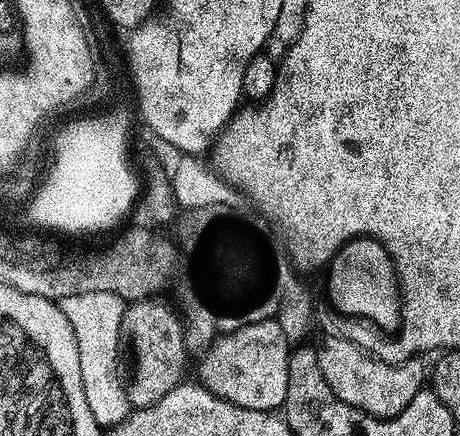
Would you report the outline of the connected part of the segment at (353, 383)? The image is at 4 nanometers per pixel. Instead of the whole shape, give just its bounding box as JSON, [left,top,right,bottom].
[315,336,426,420]

